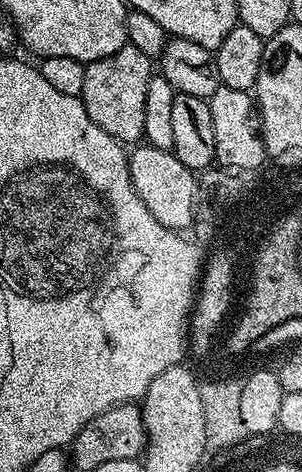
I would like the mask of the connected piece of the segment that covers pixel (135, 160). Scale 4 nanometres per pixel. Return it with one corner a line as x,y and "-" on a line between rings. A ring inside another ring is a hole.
149,145
135,146
128,158
132,185
148,213
152,213
152,217
170,231
185,232
195,222
196,208
200,203
200,185
191,183
190,175
186,174
188,165
177,159
173,151

